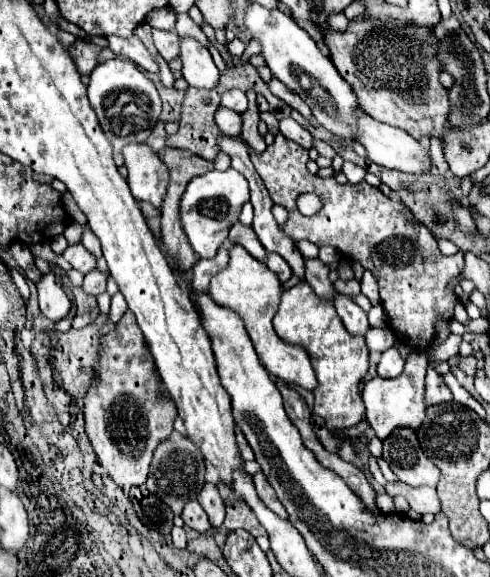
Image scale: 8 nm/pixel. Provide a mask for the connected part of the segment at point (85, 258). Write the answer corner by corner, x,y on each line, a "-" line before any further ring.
82,244
68,246
64,252
64,258
72,264
74,270
80,270
82,274
88,274
90,270
96,268
96,258

